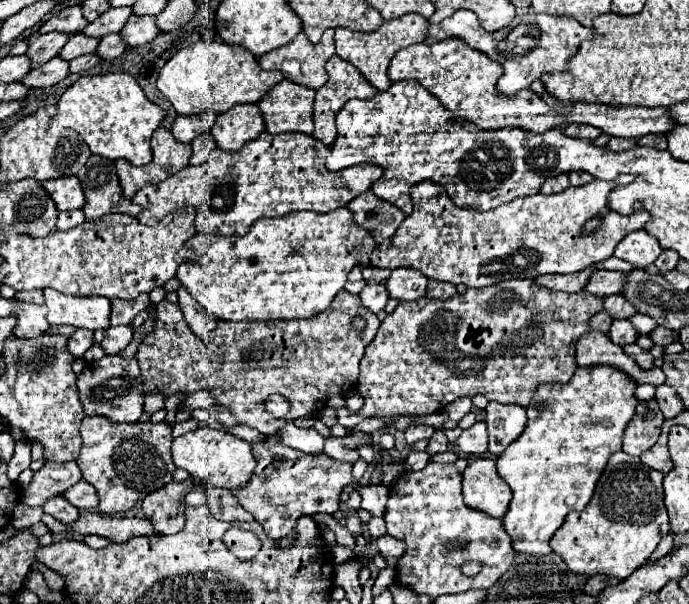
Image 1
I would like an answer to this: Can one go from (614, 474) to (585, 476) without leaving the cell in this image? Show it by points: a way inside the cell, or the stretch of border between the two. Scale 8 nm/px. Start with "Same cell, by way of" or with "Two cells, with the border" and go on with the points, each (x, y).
Two cells, with the border (551, 548), (551, 537), (563, 525), (569, 511), (583, 510), (589, 504), (611, 455), (622, 450)

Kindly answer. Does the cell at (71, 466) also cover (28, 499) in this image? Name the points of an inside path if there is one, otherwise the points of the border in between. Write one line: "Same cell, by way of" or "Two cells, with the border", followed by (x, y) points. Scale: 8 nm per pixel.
Same cell, by way of (75, 477), (47, 493)

